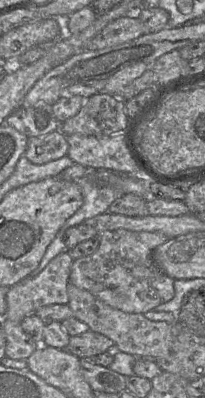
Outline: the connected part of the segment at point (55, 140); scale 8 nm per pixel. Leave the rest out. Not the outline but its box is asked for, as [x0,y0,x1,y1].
[24,130,68,165]

